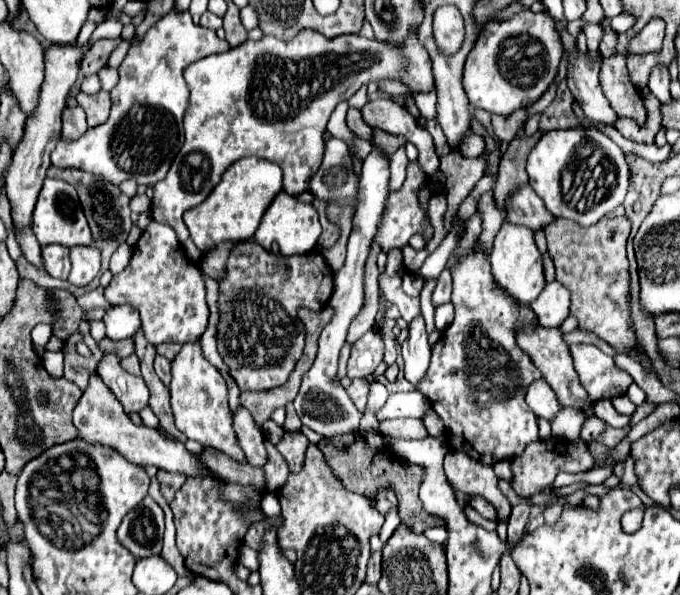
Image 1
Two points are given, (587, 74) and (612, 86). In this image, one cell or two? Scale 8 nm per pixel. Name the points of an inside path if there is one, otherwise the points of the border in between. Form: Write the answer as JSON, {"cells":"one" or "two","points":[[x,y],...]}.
{"cells":"two","points":[[602,59],[599,72],[600,85],[605,98],[609,99],[611,108],[620,117]]}

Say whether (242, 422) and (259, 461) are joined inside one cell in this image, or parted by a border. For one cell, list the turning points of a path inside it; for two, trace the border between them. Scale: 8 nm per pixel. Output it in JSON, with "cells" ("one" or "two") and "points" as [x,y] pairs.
{"cells":"one","points":[[245,442]]}

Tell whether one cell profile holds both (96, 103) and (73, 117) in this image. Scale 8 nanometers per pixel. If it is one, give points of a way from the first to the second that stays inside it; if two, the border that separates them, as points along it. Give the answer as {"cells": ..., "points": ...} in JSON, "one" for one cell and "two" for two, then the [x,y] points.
{"cells":"two","points":[[78,105],[82,106],[83,110],[86,112],[86,121],[90,127]]}

